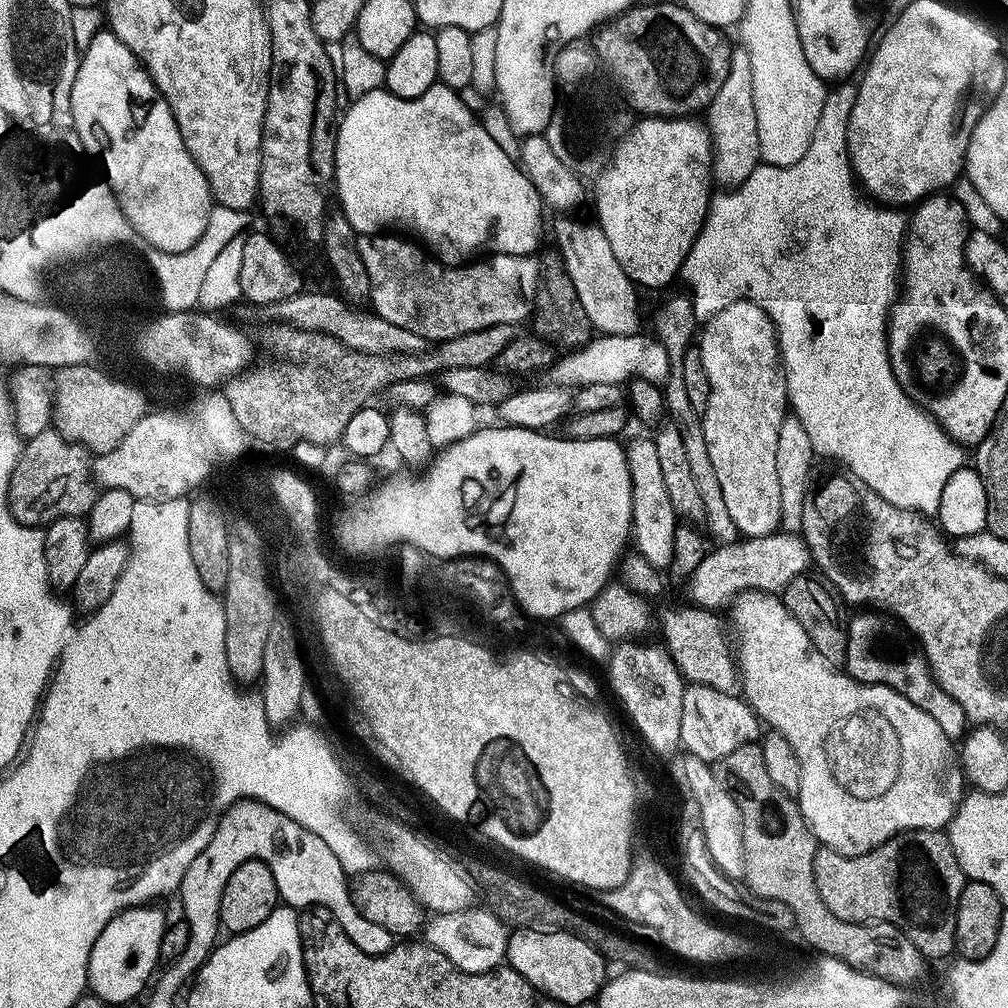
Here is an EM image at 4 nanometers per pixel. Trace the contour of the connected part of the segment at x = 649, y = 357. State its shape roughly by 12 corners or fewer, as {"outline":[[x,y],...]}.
{"outline":[[603,334],[549,367],[555,387],[633,379],[662,386],[653,335]]}

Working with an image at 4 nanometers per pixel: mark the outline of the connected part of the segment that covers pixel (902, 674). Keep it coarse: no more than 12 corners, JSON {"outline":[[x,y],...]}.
{"outline":[[876,610],[846,620],[843,667],[926,710],[963,741],[968,715],[938,686],[923,651]]}

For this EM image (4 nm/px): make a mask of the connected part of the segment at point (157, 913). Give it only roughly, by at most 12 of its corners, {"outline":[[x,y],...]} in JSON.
{"outline":[[123,908],[90,950],[88,988],[109,1006],[143,993],[166,919]]}

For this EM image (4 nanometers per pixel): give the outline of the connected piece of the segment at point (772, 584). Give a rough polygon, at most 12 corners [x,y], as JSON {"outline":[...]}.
{"outline":[[795,533],[705,553],[689,600],[717,611],[741,592],[778,594],[811,565]]}

